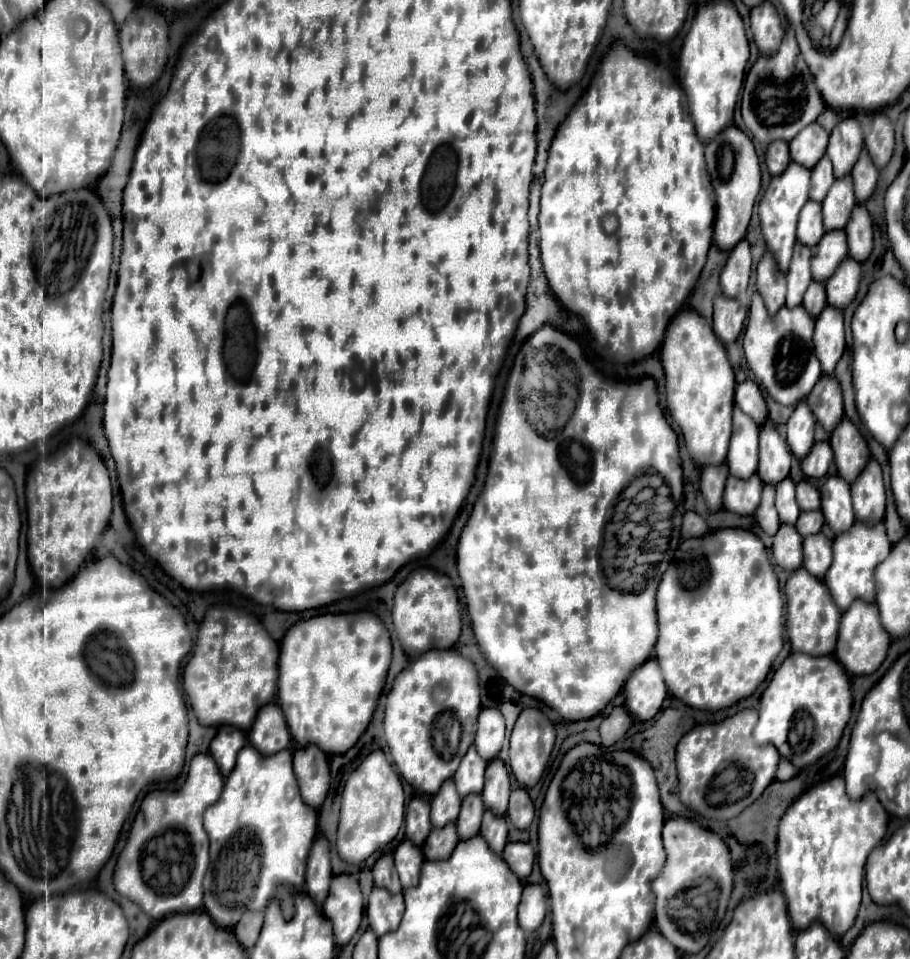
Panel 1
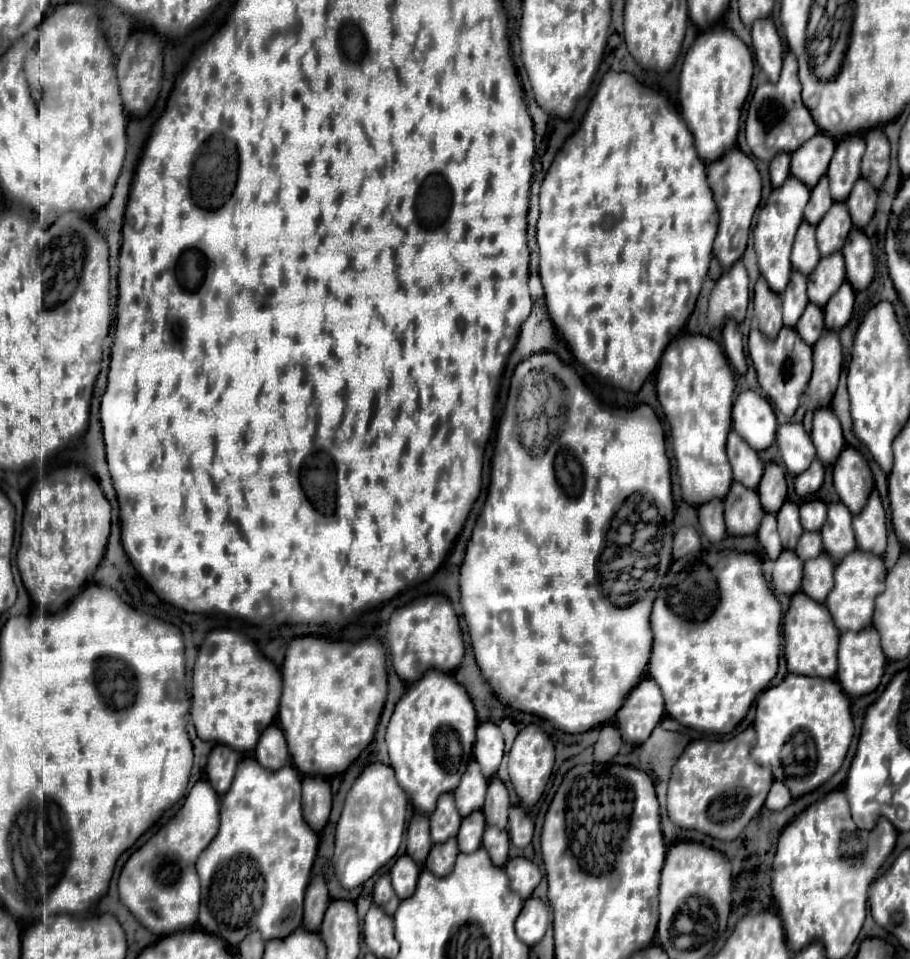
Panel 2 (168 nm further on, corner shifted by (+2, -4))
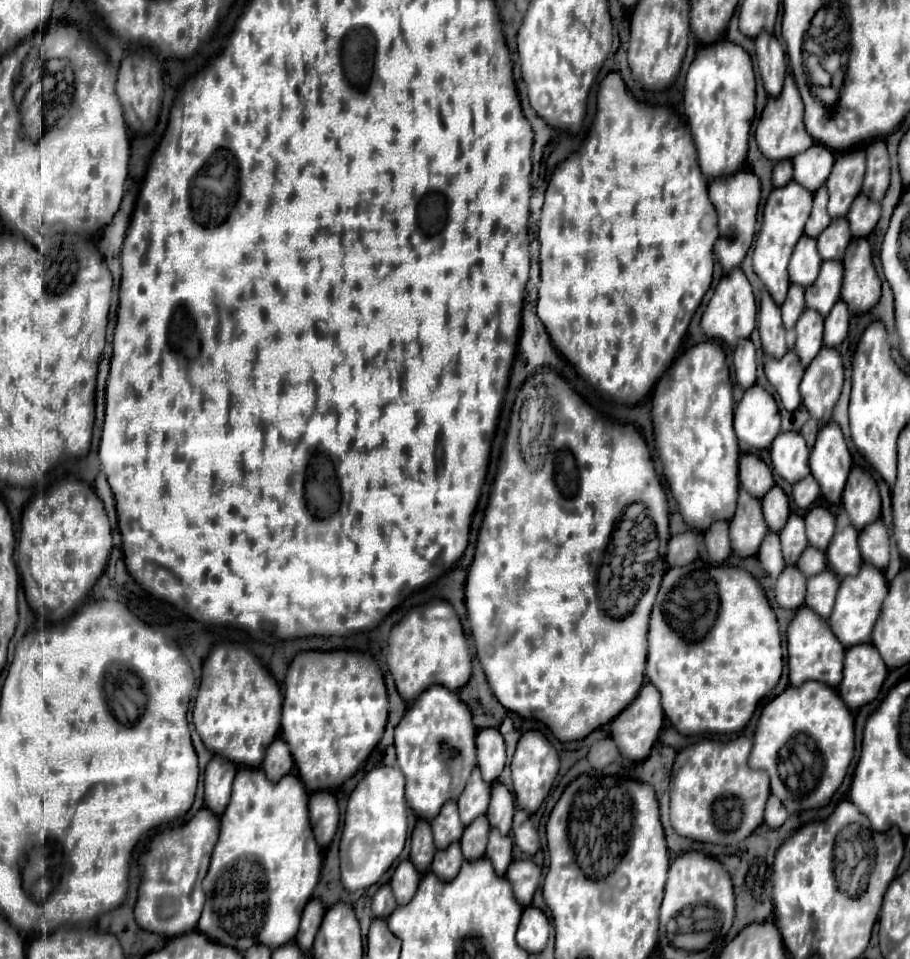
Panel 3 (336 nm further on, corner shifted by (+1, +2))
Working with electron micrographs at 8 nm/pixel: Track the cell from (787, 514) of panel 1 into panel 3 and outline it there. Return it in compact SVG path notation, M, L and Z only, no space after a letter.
M790 515L784 529L780 531L780 543L786 563L796 563L800 553L806 549L808 539L804 533L804 519L800 515Z

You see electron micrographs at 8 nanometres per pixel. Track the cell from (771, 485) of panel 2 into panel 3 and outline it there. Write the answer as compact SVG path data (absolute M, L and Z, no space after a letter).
M774 485L764 497L762 497L762 509L764 509L764 517L766 523L772 531L780 531L786 523L786 519L790 517L790 505L788 505L788 497L786 493Z

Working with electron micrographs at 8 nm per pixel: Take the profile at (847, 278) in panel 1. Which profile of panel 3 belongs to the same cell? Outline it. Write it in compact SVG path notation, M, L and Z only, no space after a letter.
M840 299L832 311L826 315L826 327L824 327L824 345L828 347L838 347L848 333L848 323L850 323L850 309L848 305Z

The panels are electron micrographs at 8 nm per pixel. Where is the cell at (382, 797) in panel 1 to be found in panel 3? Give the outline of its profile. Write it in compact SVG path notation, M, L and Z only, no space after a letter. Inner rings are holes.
M374 767L356 785L348 797L344 829L340 837L340 875L348 891L366 889L382 879L386 869L398 859L408 835L404 779L398 767ZM358 839L358 847L350 851L350 843Z

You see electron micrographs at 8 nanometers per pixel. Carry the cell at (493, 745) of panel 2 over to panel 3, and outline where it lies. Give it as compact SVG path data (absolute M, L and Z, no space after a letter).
M492 727L480 729L476 735L476 749L482 779L486 779L486 783L494 783L506 763L506 745L500 731Z

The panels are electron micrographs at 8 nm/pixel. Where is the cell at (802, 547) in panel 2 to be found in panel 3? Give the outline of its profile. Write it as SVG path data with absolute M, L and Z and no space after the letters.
M808 545L806 551L798 559L798 569L804 575L808 575L808 577L820 573L822 569L826 569L826 555L824 555L824 551L814 551L814 547Z

